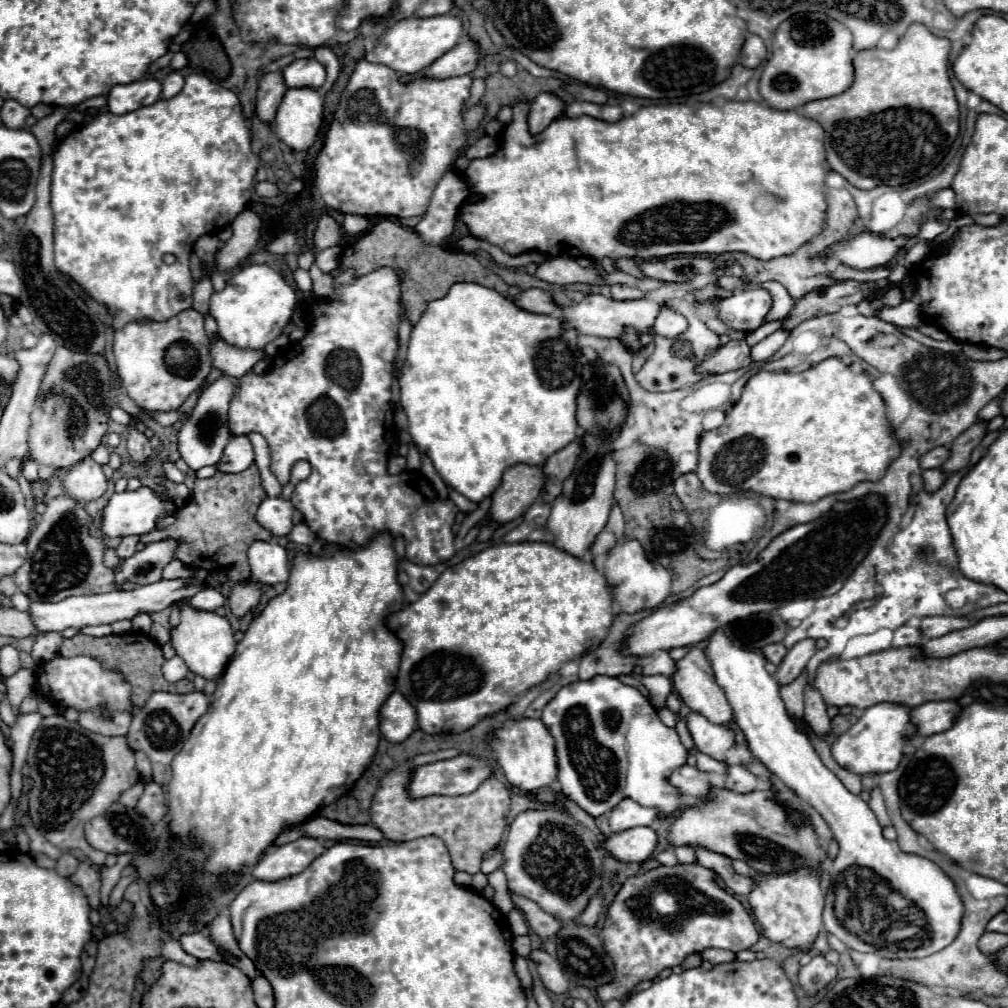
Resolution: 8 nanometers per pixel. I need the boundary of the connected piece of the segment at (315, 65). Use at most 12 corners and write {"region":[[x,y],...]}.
{"region":[[299,60],[281,70],[287,88],[321,88],[325,68]]}

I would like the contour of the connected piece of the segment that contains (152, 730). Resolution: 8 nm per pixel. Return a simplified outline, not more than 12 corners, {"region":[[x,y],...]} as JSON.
{"region":[[155,692],[133,714],[127,744],[143,750],[153,780],[209,710],[203,692]]}

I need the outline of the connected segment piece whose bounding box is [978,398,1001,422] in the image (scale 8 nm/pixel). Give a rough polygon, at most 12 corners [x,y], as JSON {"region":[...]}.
{"region":[[999,398],[979,412],[978,421],[989,422],[995,418],[999,408]]}

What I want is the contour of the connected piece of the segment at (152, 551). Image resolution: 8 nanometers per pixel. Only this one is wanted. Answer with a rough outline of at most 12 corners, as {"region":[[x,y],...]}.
{"region":[[177,540],[151,542],[123,562],[117,584],[153,584],[175,558]]}

